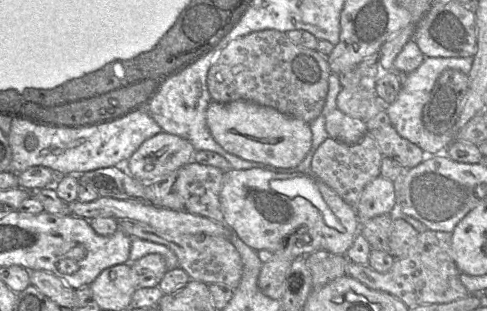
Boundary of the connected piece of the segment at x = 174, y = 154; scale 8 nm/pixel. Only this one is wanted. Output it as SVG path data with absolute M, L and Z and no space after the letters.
M160 132L144 141L121 166L138 181L148 183L192 162L195 152L188 140Z

